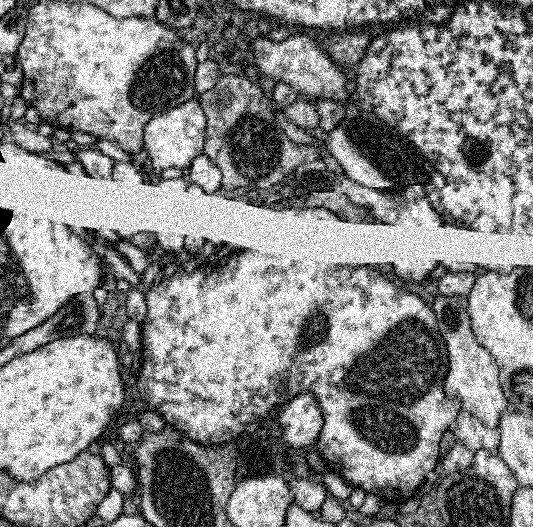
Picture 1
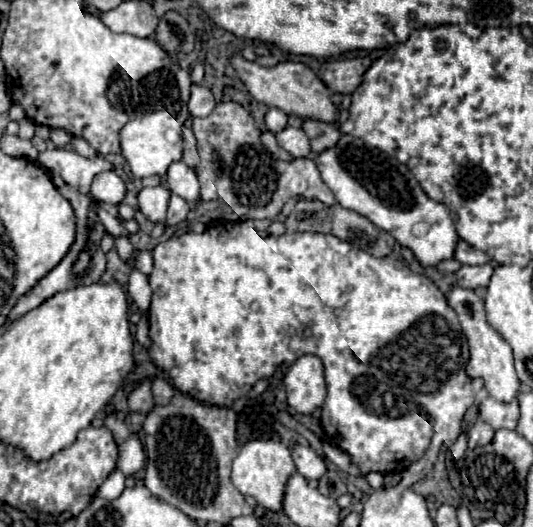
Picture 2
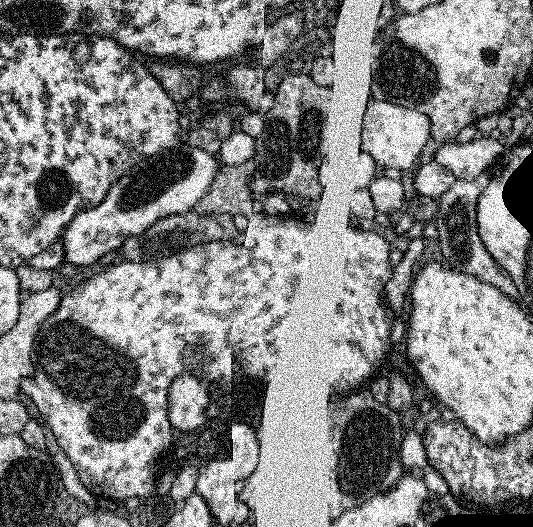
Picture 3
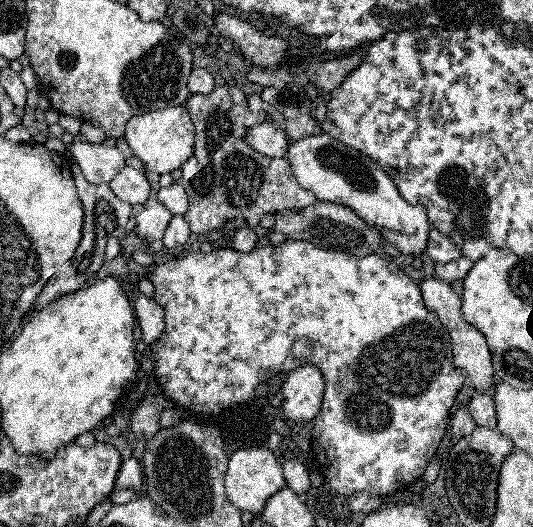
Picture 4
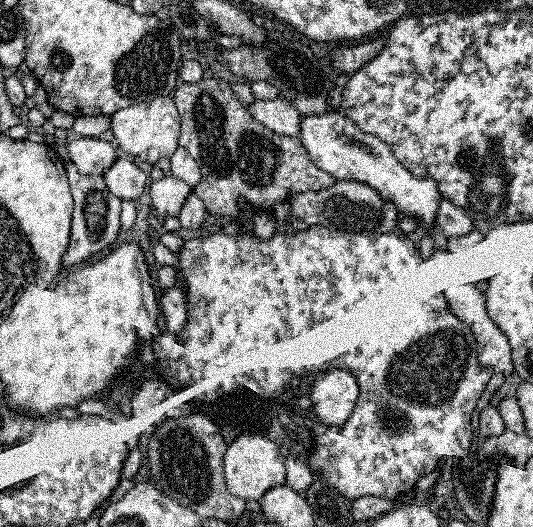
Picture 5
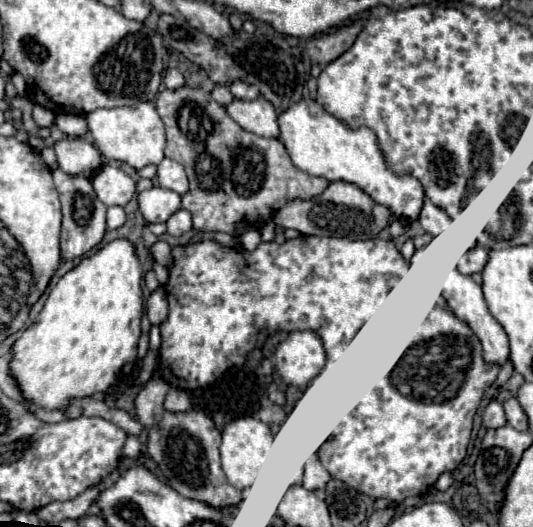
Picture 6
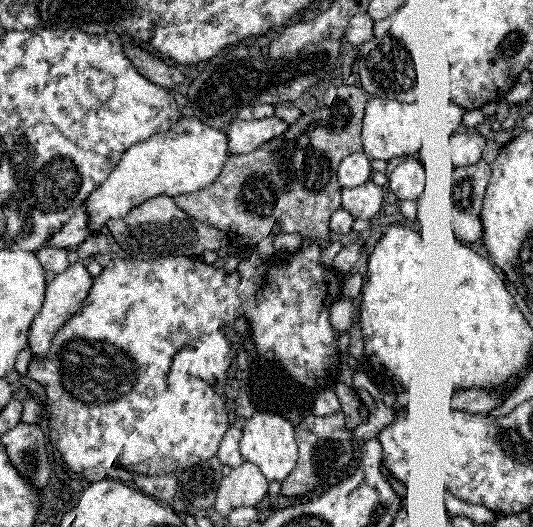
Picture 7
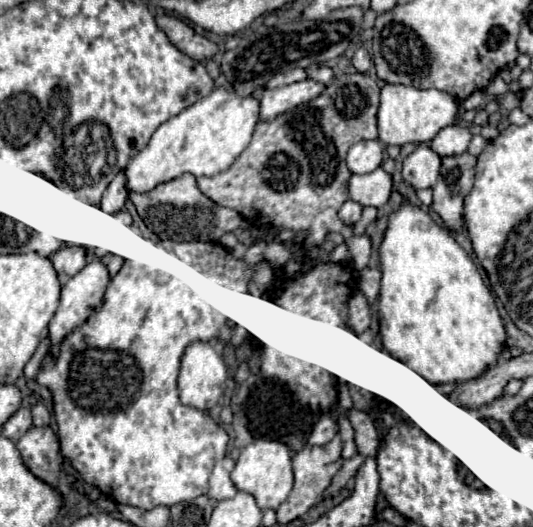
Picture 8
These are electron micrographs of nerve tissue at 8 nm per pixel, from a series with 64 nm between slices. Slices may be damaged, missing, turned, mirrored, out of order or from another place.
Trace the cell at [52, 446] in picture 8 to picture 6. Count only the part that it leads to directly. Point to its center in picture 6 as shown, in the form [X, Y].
[502, 448]

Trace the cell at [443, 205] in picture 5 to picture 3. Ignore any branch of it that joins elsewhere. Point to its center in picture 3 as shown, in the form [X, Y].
[52, 258]

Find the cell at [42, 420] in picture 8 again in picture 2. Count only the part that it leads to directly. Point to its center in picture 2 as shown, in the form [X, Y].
[480, 434]

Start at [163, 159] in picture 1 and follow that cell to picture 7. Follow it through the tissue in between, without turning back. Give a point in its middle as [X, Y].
[390, 129]

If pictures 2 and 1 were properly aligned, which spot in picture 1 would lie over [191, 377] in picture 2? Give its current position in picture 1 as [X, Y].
[185, 416]

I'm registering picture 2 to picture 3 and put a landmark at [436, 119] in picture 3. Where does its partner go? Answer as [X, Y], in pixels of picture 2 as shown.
[107, 126]

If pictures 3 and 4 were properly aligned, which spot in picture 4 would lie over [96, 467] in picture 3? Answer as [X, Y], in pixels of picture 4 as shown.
[400, 462]

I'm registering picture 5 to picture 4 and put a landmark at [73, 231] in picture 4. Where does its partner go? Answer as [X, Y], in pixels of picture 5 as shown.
[66, 228]

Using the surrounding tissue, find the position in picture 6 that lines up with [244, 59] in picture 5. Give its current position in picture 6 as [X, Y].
[227, 64]

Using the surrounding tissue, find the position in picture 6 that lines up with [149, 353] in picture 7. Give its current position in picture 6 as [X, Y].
[345, 328]

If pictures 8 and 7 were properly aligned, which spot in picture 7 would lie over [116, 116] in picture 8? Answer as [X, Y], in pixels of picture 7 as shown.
[83, 144]

